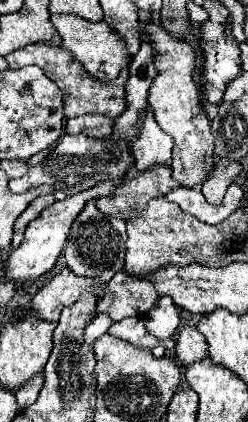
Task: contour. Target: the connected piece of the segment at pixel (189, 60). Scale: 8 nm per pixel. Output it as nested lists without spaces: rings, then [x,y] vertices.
[[[145,21],[141,29],[141,39],[149,39],[155,47],[155,67],[159,75],[155,77],[149,91],[149,107],[155,113],[159,127],[173,137],[175,141],[175,159],[173,159],[173,179],[183,187],[195,187],[211,173],[213,165],[213,135],[211,121],[201,105],[199,87],[193,81],[195,69],[195,51],[181,39],[171,37],[161,25]]]

